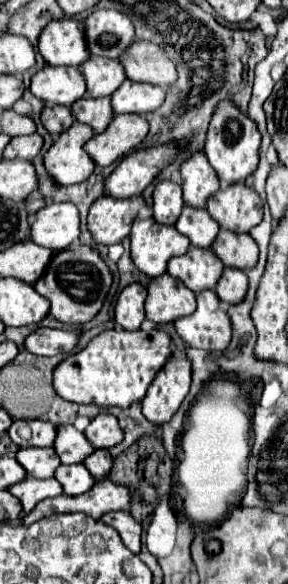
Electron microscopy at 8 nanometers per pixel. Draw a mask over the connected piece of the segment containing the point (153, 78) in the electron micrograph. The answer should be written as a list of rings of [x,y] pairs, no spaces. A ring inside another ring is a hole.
[[[134,40],[126,48],[126,52],[118,56],[118,62],[122,62],[126,76],[134,82],[170,86],[176,78],[176,68],[172,60],[166,56],[162,46],[152,42]]]

